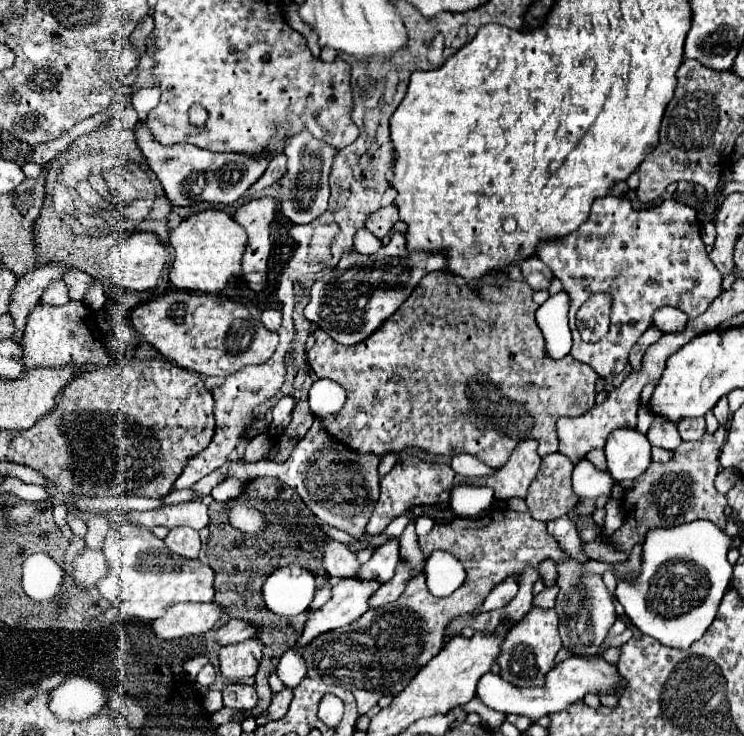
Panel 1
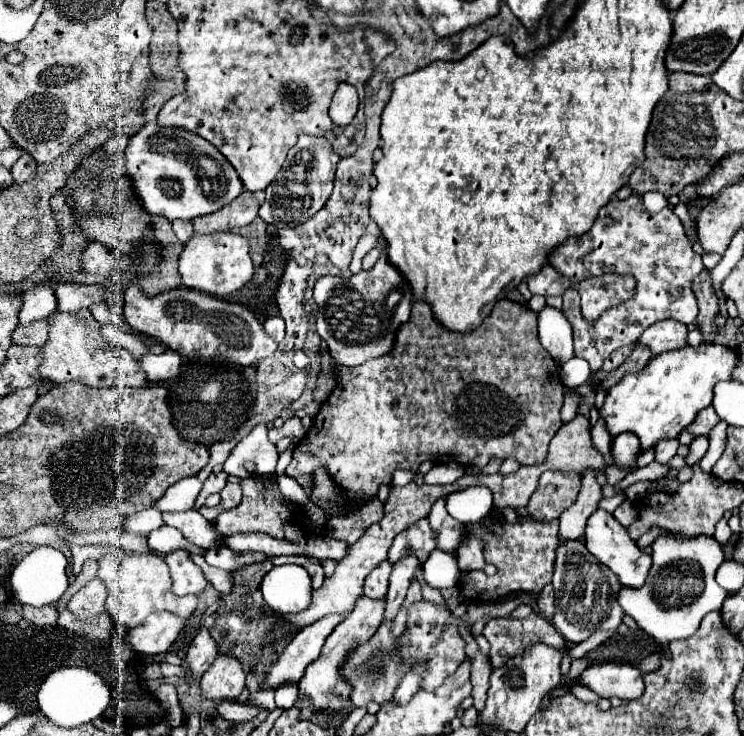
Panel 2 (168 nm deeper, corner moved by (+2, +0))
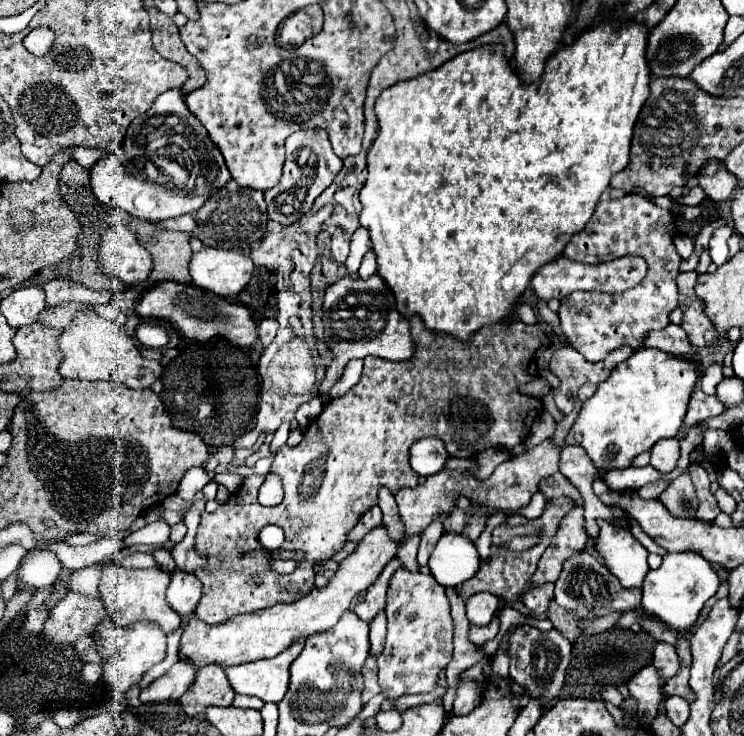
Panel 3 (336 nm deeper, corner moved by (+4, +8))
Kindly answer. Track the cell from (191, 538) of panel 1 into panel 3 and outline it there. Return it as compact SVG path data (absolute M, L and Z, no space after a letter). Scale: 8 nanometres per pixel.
M172 573L172 581L170 587L166 591L166 599L168 605L180 615L192 615L198 601L202 597L202 583L192 577L192 573Z

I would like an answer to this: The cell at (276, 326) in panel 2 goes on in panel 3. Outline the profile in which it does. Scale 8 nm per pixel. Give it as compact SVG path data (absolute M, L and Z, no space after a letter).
M264 319L258 327L258 337L260 337L260 343L264 347L268 347L272 343L272 339L276 337L276 331L278 331L278 321L276 319Z

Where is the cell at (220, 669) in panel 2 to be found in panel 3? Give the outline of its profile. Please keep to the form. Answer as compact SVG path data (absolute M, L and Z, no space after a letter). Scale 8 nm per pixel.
M206 665L198 669L194 683L178 703L188 717L198 717L206 707L230 707L232 697L234 691L230 691L224 669L218 665Z

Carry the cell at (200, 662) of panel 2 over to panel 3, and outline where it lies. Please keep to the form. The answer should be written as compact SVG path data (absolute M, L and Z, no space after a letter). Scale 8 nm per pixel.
M178 661L170 667L166 675L156 679L150 687L140 691L142 703L164 703L164 701L176 701L182 697L182 693L192 685L196 677L196 669L186 661Z

